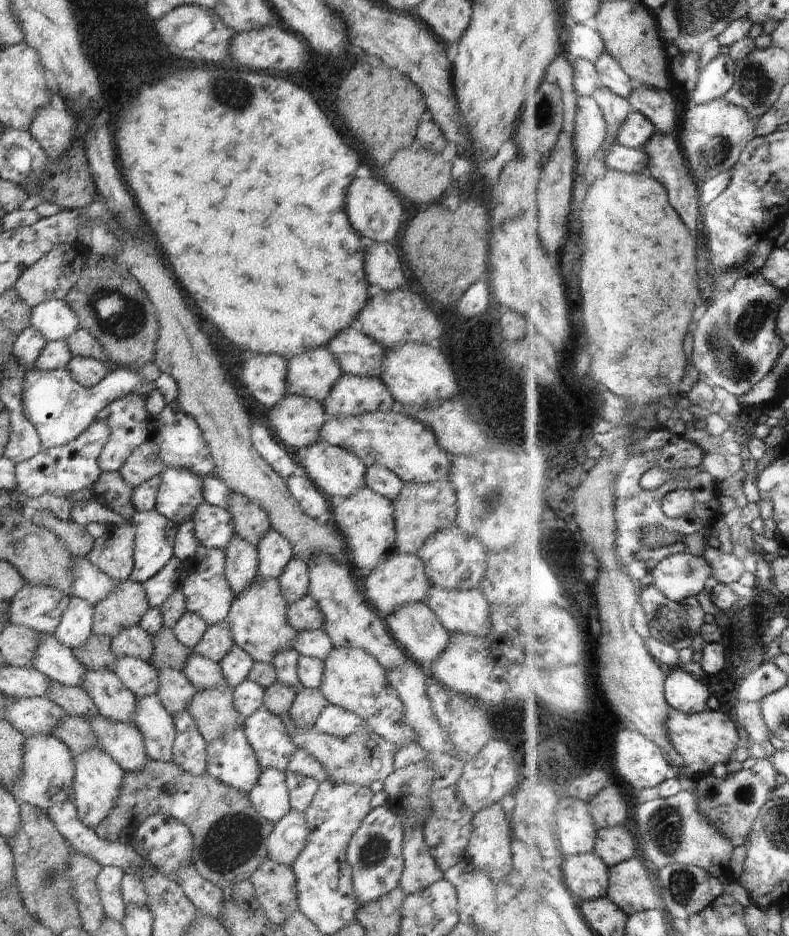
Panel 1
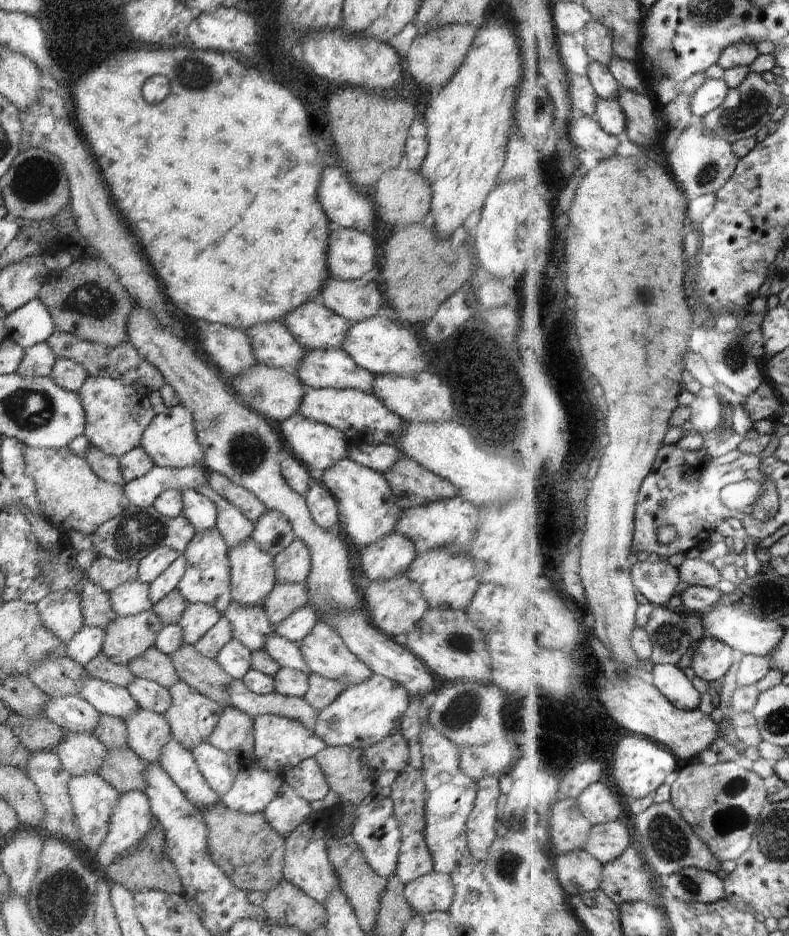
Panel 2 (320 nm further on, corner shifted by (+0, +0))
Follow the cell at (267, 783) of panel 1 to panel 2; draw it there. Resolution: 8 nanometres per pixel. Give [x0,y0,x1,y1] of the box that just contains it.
[263,781,314,838]

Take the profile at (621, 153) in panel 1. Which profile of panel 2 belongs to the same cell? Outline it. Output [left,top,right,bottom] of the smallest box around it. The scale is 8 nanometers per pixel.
[572,115,620,158]

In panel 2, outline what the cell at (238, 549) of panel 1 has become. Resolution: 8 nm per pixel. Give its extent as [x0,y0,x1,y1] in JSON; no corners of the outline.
[195,485,255,550]

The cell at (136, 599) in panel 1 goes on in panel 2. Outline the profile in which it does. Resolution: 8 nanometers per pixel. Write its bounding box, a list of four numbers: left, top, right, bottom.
[101,609,162,666]

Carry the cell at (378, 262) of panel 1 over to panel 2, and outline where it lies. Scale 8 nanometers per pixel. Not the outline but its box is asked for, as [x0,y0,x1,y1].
[326,227,379,279]

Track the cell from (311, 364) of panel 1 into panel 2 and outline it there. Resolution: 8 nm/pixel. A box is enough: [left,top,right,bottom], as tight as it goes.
[244,320,307,373]

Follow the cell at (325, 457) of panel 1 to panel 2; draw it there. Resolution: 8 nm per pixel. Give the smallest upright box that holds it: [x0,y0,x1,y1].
[280,412,350,474]

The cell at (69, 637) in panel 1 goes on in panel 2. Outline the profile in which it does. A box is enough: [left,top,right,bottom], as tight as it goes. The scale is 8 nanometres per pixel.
[66,625,104,667]

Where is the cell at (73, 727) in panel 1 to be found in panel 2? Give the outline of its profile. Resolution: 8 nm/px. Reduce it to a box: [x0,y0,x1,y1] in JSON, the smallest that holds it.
[97,746,146,794]

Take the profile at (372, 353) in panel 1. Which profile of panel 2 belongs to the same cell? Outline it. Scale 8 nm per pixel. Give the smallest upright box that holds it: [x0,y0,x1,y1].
[279,300,351,351]

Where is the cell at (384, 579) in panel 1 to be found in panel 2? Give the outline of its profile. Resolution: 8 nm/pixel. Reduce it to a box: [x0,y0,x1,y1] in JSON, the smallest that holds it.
[360,531,416,581]

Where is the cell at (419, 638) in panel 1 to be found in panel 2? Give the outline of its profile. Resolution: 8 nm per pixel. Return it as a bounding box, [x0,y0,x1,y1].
[362,574,429,637]

